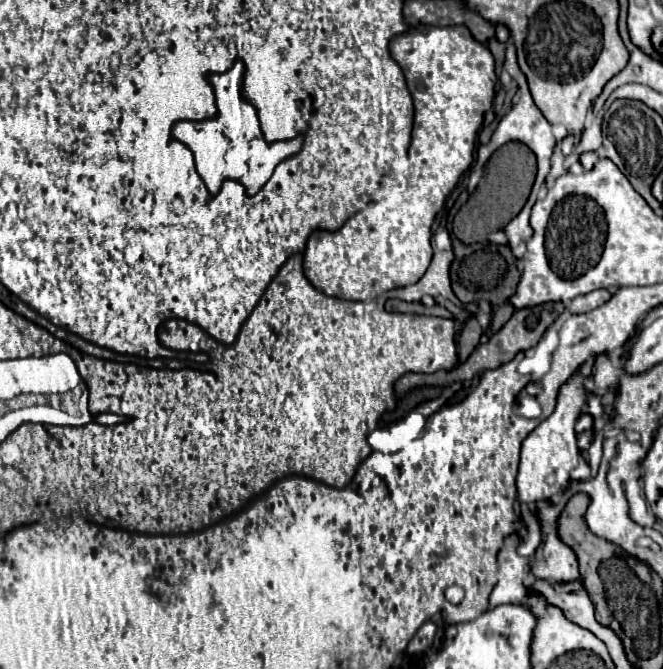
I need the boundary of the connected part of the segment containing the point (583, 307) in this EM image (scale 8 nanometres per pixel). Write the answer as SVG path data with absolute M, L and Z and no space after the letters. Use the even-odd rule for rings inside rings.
M597 289L597 291L591 291L591 293L579 295L571 301L569 311L571 313L587 313L587 311L603 305L605 301L609 301L609 297L611 297L611 293L607 289Z

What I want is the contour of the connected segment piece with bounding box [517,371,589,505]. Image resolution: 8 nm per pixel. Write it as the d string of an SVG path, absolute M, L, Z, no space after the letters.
M575 371L557 393L557 405L551 417L547 417L537 429L533 429L521 447L521 465L517 475L517 489L519 489L519 501L531 505L541 499L549 499L551 495L559 493L565 483L569 481L569 473L579 463L579 447L577 447L577 431L575 425L579 417L583 415L583 409L587 405L589 389L585 385L587 375L581 371Z

